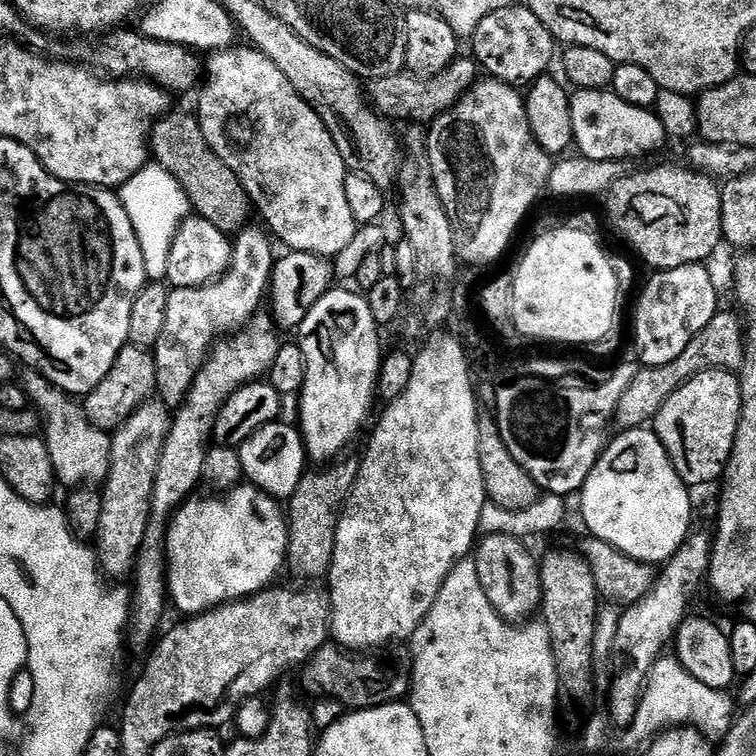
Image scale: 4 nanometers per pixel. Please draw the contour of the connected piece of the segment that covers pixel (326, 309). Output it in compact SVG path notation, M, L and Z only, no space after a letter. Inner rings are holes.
M332 286L323 297L305 314L305 320L298 327L298 343L305 354L305 372L302 391L299 393L300 420L305 447L309 461L331 461L339 457L343 448L360 432L360 427L368 420L372 412L372 403L378 400L381 359L381 325L375 320L372 301L364 292L355 292L352 286Z

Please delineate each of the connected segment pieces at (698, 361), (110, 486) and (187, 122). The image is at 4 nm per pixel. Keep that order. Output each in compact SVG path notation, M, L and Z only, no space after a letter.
M718 310L714 314L714 318L710 318L710 322L706 322L706 326L702 326L702 330L698 334L694 334L694 338L690 338L690 346L686 346L686 350L682 350L682 354L678 354L678 358L651 369L651 371L644 370L639 373L637 379L626 390L626 394L622 394L620 404L616 408L615 417L617 423L620 422L621 429L641 428L647 425L650 421L648 419L655 412L657 415L658 410L663 409L670 394L674 394L674 390L681 388L687 380L694 378L699 372L727 369L736 359L739 361L745 355L745 325L742 323L741 317L739 320L734 313L724 311Z
M149 398L111 433L112 448L108 459L108 478L102 484L102 518L98 533L100 567L109 577L129 573L140 554L140 547L144 545L158 466L174 423L173 413L168 413L167 406L163 399Z
M192 94L183 95L178 105L171 107L167 116L174 116L177 123L171 123L164 129L155 129L154 139L150 144L153 159L177 176L190 197L190 205L204 217L217 225L221 231L230 234L242 230L249 223L252 210L250 196L238 178L239 169L232 158L233 149L225 135L215 137L208 146L208 151L199 141L199 135L206 131L203 121L191 122L197 116L199 99Z

